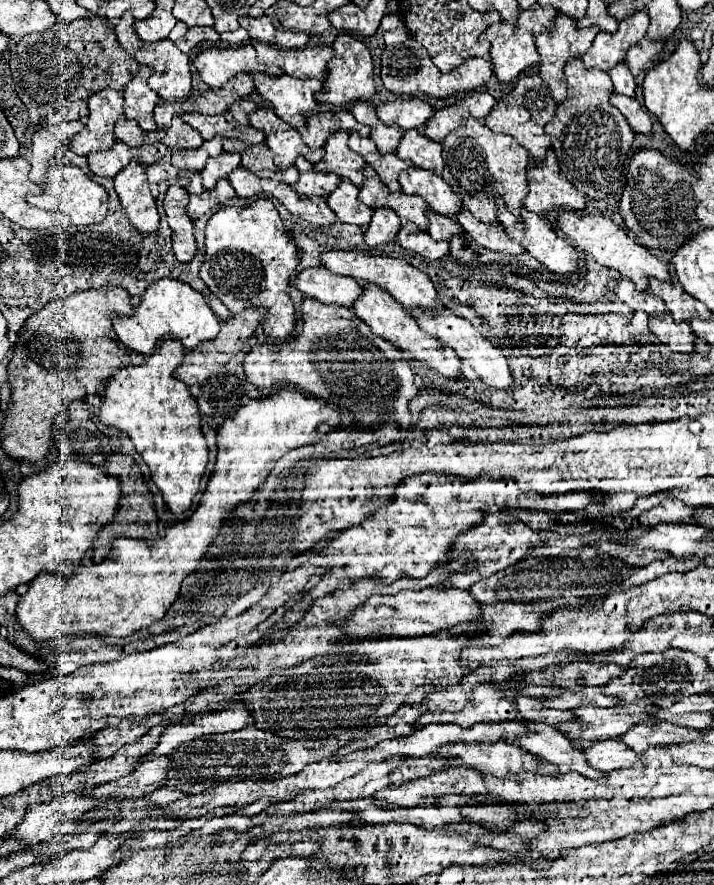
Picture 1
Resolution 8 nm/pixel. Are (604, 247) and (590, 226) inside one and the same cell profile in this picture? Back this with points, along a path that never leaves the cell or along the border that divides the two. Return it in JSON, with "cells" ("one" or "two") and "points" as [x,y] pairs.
{"cells":"one","points":[[591,235]]}

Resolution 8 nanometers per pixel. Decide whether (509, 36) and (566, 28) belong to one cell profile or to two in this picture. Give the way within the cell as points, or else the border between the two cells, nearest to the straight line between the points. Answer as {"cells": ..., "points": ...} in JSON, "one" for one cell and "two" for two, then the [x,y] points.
{"cells":"two","points":[[536,69],[538,64],[540,64],[540,55],[535,45],[535,35],[544,30],[551,30],[558,14]]}

